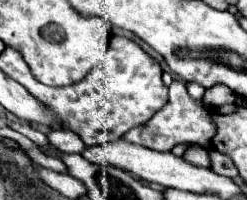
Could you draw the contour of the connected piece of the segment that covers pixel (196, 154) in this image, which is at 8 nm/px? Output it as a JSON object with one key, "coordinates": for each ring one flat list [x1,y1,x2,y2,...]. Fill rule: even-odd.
{"coordinates":[[191,146,185,156,183,156,189,164,193,166,201,166,201,168,211,168,211,160,209,160,209,152,201,146]]}

